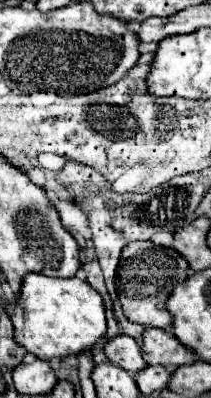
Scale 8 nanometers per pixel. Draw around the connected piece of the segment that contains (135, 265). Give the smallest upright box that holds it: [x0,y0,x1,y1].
[116,241,190,329]

